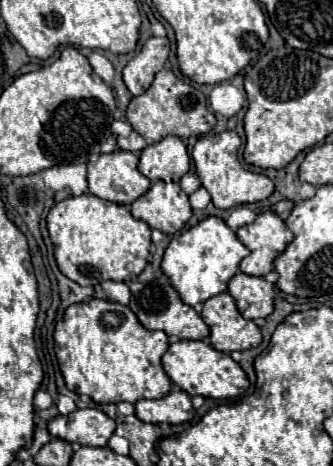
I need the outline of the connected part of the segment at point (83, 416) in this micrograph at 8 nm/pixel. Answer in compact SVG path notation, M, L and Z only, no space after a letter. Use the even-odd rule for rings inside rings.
M76 409L70 415L58 415L48 423L52 437L68 443L104 447L114 433L116 423L98 409Z

